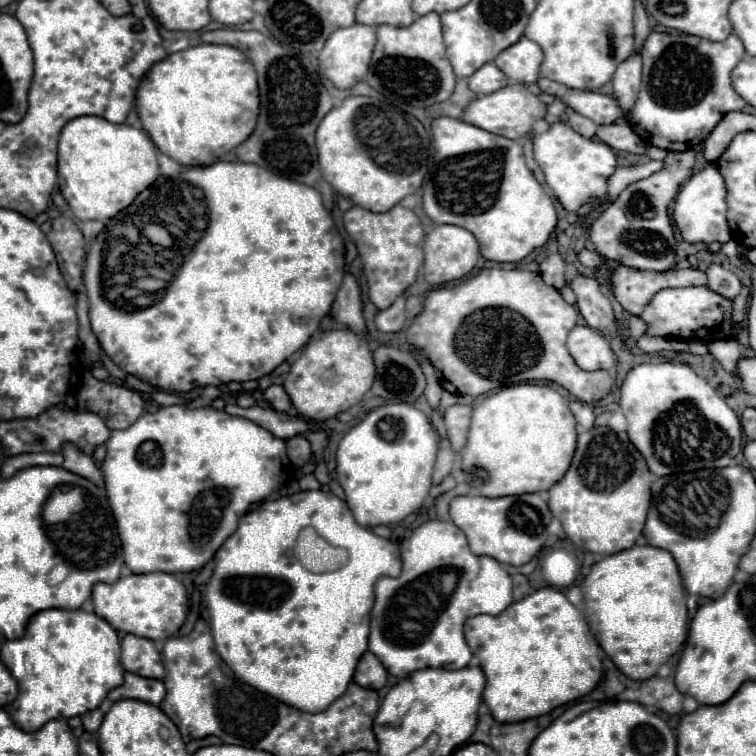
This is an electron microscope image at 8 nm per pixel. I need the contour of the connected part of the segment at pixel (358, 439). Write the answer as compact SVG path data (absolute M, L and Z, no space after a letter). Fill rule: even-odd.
M392 403L378 407L370 411L356 427L352 427L338 445L336 473L346 493L346 503L348 507L352 507L356 523L360 523L362 527L392 525L416 513L432 487L432 467L436 459L436 447L438 447L438 433L430 425L430 419L408 403Z

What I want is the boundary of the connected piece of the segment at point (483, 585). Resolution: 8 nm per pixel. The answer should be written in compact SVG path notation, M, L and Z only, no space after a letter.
M426 521L412 531L408 539L400 543L402 551L402 575L382 577L374 585L376 603L372 609L370 641L368 649L384 663L386 671L394 677L408 677L412 671L426 667L460 669L472 659L468 645L464 645L464 621L468 617L488 613L498 615L512 603L512 579L502 565L484 555L474 555L468 549L466 535L450 521Z

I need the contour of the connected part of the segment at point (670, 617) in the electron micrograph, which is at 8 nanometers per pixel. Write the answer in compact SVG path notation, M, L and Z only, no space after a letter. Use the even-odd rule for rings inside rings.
M634 545L608 555L592 565L580 589L584 593L584 613L590 631L626 677L650 679L658 673L660 665L682 649L688 633L686 591L676 561L668 551Z

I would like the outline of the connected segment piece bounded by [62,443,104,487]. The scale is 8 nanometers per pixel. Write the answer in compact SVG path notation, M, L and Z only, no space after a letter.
M64 445L64 467L80 477L86 477L88 481L92 481L94 485L98 487L104 487L104 477L102 477L102 471L100 467L96 465L96 461L90 457L90 455L84 455L78 447L74 445Z

